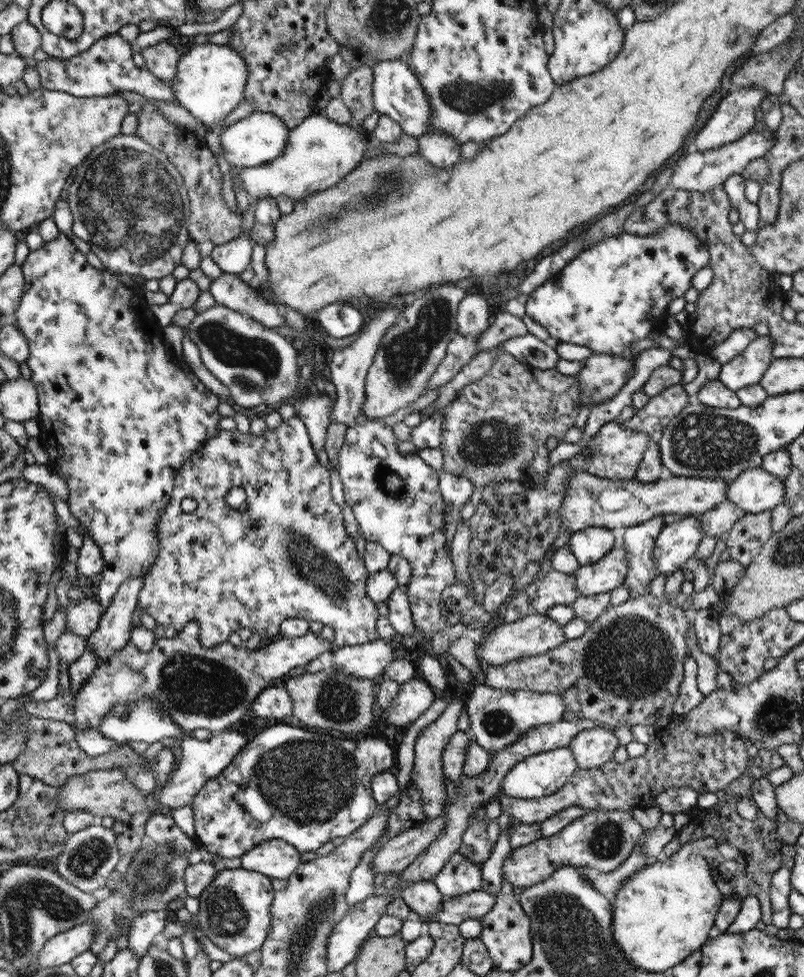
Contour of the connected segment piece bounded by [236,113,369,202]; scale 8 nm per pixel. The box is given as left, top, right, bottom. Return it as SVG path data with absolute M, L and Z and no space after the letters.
M322 113L311 115L301 125L290 129L286 150L273 161L260 166L242 167L236 175L236 186L245 190L248 199L260 201L288 196L292 201L302 201L315 193L322 193L338 184L344 176L356 169L364 152L369 148L368 133L360 134L350 124L332 122Z

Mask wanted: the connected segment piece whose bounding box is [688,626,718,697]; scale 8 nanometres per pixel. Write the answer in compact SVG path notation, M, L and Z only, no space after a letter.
M694 626L688 632L688 647L690 647L690 654L697 662L697 682L698 689L702 692L702 696L710 695L714 692L717 686L718 664L715 658L702 652L698 646L696 632Z

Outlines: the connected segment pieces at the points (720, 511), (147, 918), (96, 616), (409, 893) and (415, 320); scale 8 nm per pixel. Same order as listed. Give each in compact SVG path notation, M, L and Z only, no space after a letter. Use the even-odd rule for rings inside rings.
M723 500L714 509L707 510L700 516L703 538L720 538L723 533L730 531L744 514L744 510L738 508L736 504L730 500Z
M149 911L140 917L135 917L132 928L129 930L128 949L133 951L138 961L142 961L158 936L158 929L165 921L164 914Z
M84 596L68 607L64 630L76 632L76 636L88 639L88 636L98 628L102 614L100 602L95 598Z
M433 880L409 882L399 892L399 896L405 901L409 911L416 912L421 916L420 921L425 923L440 909L443 900Z
M456 284L436 285L410 299L396 324L384 332L379 350L368 368L365 380L364 413L387 417L410 406L426 392L430 375L445 357L448 343L457 334L457 312L468 292Z

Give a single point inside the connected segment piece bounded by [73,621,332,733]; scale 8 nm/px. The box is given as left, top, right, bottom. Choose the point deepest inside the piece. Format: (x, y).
(202, 687)

